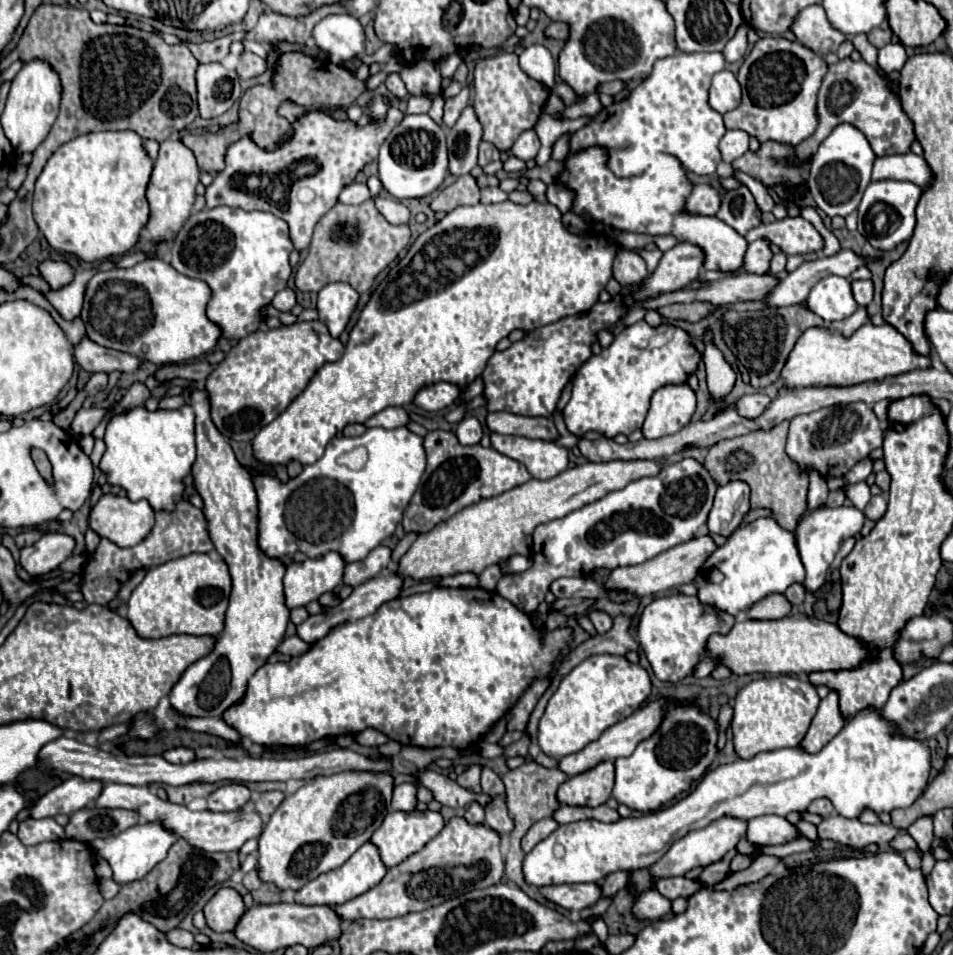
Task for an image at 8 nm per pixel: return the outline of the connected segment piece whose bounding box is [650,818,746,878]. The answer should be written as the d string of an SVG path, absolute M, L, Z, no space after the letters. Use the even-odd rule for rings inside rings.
M720 818L716 822L712 822L710 826L706 828L700 828L700 830L694 830L694 832L688 832L684 838L676 840L672 844L672 848L650 868L650 874L652 878L668 878L668 876L684 876L686 872L694 870L694 868L702 868L702 866L708 866L716 860L720 860L728 850L734 850L738 840L744 838L746 834L746 822L744 820L738 820L738 818Z

